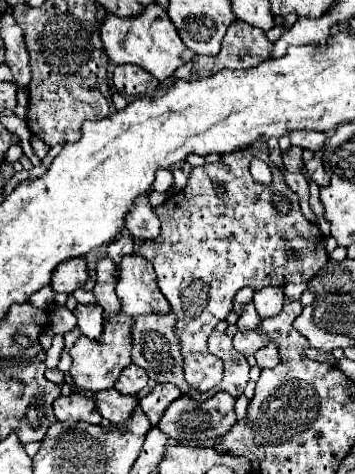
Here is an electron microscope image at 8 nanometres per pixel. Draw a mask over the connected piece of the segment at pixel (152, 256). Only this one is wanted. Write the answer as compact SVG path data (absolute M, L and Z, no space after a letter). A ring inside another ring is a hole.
M254 143L252 147L246 147L244 151L234 151L232 155L222 155L218 163L206 163L204 167L194 167L192 175L188 179L188 185L182 191L176 191L170 195L160 207L154 209L158 219L162 221L162 231L156 239L144 241L138 255L146 257L152 261L154 271L158 275L158 287L164 293L164 297L170 301L172 311L178 317L178 335L182 341L182 355L184 355L184 375L188 385L194 391L206 393L214 385L222 381L222 363L212 355L206 347L208 335L212 329L228 317L232 311L234 295L244 289L262 289L268 285L282 287L286 283L308 283L318 269L322 269L328 263L328 253L324 249L324 235L320 233L316 223L310 223L302 211L300 211L300 201L298 195L286 185L280 169L270 161L268 157L268 145L266 143ZM262 151L262 161L272 167L272 183L270 185L260 185L252 179L250 175L250 161L260 157L258 153ZM214 185L224 185L226 195L218 197L214 191ZM272 191L278 191L286 195L292 201L292 211L288 215L278 215L274 205L270 203ZM294 249L300 257L300 261L288 261L286 251Z

